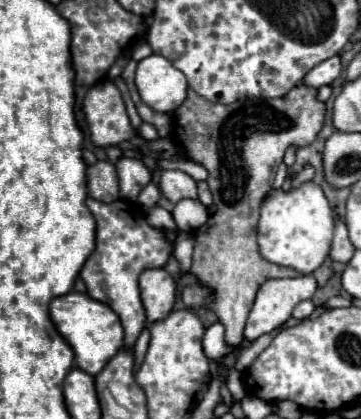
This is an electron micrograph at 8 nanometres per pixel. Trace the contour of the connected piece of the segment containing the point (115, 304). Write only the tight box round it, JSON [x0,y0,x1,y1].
[81,197,171,347]

